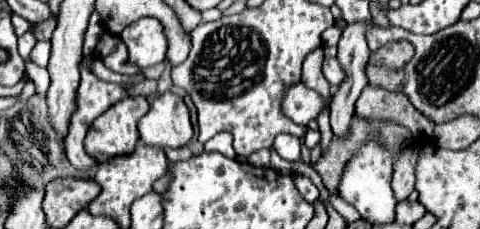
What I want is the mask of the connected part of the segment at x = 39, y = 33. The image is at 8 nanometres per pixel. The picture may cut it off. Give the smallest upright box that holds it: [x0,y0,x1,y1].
[35,16,56,41]

